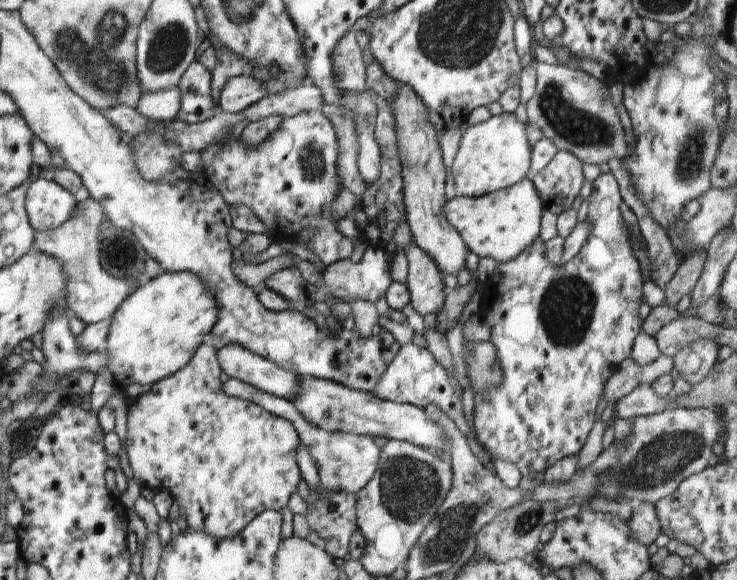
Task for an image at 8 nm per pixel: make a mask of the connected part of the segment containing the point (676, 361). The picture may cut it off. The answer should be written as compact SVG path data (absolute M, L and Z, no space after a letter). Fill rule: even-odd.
M696 339L673 356L673 372L695 388L707 381L709 372L718 362L720 346L715 340Z

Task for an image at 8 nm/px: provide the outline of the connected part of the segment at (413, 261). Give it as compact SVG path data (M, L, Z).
M413 240L405 247L407 258L407 277L410 304L420 314L436 314L443 309L448 290L436 263Z

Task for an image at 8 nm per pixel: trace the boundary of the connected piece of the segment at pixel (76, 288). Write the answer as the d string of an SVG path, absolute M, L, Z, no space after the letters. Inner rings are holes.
M82 188L73 193L80 206L76 214L66 223L51 231L35 231L33 248L48 253L61 260L67 278L67 308L86 324L97 323L112 318L127 296L138 288L136 281L130 278L117 279L102 270L98 264L98 227L104 218L100 205Z

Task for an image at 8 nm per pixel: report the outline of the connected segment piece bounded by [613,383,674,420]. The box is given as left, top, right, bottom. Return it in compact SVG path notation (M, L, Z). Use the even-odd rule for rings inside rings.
M641 383L616 402L613 418L626 420L642 415L655 415L666 409L672 400L674 400L674 394L661 397L654 392L651 385Z

